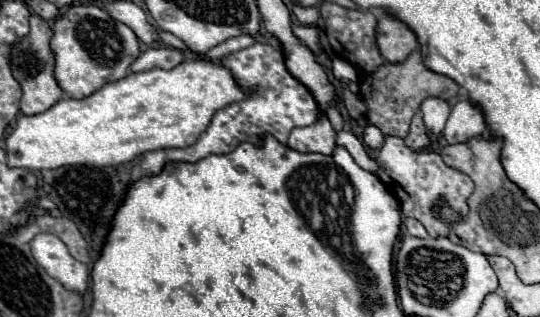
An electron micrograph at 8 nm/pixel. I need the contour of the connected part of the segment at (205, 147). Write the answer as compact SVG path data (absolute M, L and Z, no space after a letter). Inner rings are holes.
M256 42L247 49L223 57L221 65L233 73L233 79L247 93L247 97L241 103L231 103L225 109L219 109L213 115L207 131L201 133L201 137L191 147L145 153L141 161L141 175L159 175L167 163L195 163L211 153L225 155L245 141L261 147L265 135L273 135L279 143L285 145L291 129L307 127L317 121L321 113L319 105L315 103L309 89L287 71L281 50Z

